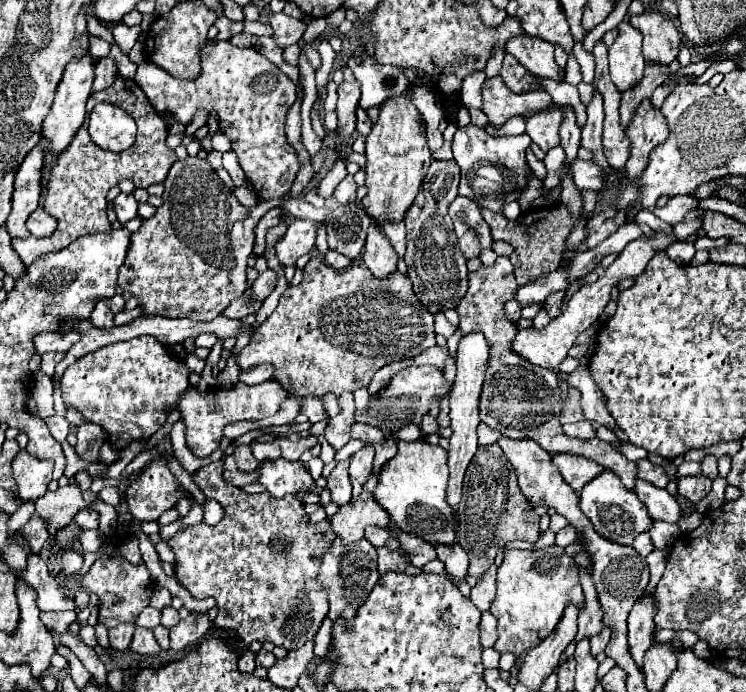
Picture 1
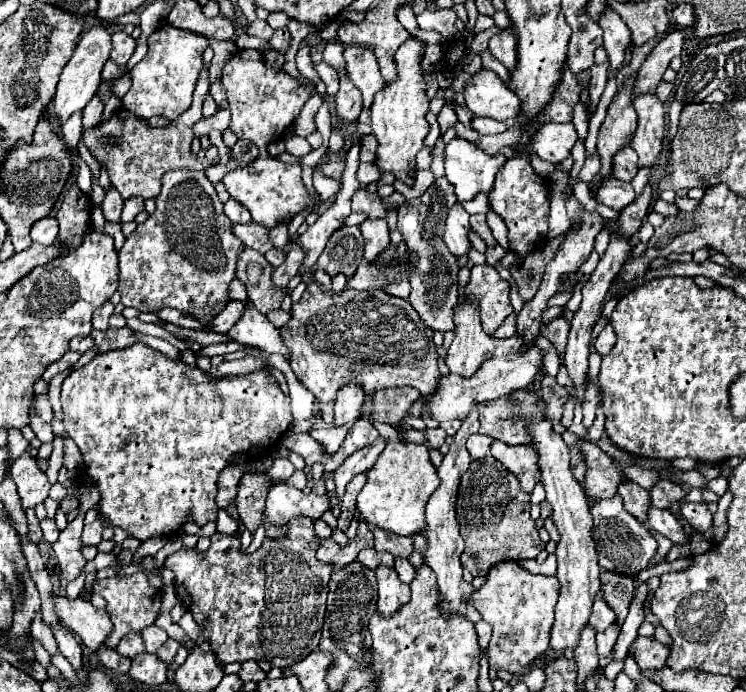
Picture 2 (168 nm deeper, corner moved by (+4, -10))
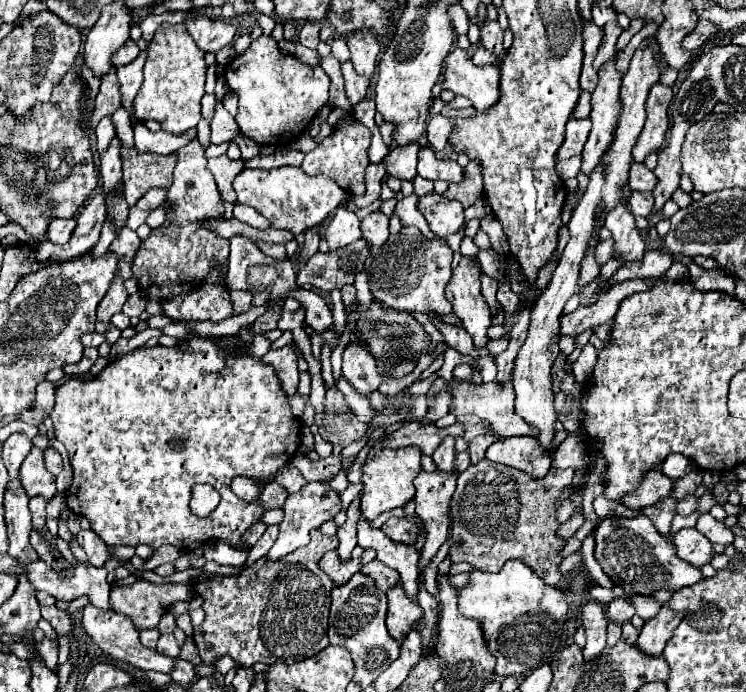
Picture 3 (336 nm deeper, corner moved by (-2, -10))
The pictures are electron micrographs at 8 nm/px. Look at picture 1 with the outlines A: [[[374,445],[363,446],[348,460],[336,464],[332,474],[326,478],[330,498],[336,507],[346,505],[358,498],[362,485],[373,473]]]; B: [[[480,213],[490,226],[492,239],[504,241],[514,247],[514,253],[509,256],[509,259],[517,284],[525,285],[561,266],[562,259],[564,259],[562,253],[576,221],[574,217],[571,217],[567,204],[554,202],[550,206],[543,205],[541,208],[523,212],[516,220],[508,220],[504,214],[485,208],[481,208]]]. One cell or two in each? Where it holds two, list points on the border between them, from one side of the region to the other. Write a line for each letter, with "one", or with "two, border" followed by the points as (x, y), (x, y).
A: two, border (349, 459), (347, 471), (352, 486), (352, 499)
B: one

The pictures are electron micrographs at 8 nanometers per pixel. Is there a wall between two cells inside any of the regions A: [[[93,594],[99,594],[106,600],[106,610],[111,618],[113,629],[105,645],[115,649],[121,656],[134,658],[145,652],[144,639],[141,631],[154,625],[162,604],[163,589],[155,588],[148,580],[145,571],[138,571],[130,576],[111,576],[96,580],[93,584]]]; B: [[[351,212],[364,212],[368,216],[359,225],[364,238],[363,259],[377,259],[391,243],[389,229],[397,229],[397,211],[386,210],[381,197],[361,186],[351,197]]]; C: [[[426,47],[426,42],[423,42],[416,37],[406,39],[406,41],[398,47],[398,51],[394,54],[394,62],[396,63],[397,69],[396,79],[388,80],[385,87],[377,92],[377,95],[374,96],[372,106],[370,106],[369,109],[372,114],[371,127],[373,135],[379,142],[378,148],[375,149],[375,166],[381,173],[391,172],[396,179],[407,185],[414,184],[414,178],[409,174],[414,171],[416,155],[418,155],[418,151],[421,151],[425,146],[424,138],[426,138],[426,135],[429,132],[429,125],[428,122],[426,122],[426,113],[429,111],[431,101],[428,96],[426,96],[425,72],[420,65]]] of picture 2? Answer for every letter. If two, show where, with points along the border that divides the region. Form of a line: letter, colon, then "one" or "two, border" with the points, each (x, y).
A: two, border (140, 632), (130, 631), (119, 640), (115, 648)
B: two, border (367, 218), (382, 216), (389, 228)
C: one

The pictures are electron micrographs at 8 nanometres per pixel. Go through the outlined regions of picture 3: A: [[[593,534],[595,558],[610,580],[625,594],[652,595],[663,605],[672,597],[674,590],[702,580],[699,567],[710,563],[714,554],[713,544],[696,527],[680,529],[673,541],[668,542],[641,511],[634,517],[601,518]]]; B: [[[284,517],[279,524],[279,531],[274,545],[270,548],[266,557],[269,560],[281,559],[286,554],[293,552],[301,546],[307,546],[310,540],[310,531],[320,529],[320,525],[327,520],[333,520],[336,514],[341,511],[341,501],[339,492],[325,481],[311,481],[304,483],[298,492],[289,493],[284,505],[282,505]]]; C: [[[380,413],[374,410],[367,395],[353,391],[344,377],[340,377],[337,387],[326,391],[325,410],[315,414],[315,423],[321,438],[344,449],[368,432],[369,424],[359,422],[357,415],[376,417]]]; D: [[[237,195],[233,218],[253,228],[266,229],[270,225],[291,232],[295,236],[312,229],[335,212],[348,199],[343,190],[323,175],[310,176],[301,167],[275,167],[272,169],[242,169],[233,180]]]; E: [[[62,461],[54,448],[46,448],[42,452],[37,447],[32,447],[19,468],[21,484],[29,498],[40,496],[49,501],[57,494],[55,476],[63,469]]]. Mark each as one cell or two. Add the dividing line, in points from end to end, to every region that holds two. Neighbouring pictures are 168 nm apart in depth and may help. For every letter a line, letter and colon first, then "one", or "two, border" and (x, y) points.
A: two, border (673, 541), (679, 557), (698, 568)
B: one
C: two, border (337, 387), (348, 407), (356, 415)
D: two, border (237, 203), (250, 205), (271, 224)
E: two, border (43, 452), (44, 466), (55, 475)

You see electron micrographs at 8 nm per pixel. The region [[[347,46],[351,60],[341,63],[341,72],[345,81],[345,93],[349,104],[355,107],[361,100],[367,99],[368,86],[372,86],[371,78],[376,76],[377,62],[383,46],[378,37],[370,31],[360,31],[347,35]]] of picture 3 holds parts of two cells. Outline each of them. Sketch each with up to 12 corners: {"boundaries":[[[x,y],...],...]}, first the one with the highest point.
{"boundaries":[[[370,31],[347,35],[356,73],[376,76],[383,46]],[[351,60],[341,63],[346,97],[355,107],[368,98],[372,81],[356,73]]]}

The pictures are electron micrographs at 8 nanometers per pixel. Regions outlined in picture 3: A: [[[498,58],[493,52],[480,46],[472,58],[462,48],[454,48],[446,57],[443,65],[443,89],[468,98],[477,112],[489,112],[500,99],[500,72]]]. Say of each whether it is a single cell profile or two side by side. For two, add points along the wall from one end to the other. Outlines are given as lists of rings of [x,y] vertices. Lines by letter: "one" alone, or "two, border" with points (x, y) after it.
A: two, border (471, 58), (471, 61), (479, 66), (496, 63)

